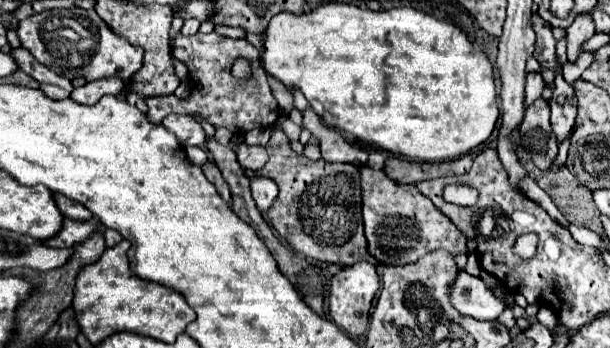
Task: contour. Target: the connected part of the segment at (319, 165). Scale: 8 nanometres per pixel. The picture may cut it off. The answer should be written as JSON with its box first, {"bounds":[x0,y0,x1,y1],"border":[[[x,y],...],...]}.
{"bounds":[257,127,375,267],"border":[[[273,127],[267,151],[269,161],[261,171],[257,171],[257,175],[273,179],[279,187],[279,197],[267,213],[279,235],[307,259],[337,263],[343,267],[363,259],[375,263],[375,259],[367,253],[367,239],[363,235],[361,167],[349,163],[347,173],[337,171],[337,167],[325,159],[309,161],[305,155],[293,153],[285,133],[279,127]]]}

